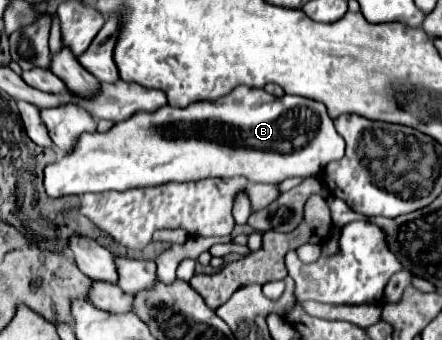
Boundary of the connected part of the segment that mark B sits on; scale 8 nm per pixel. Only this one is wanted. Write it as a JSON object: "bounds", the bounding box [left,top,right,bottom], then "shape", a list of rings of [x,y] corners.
{"bounds":[45,87,345,197],"shape":[[[235,87],[235,91],[231,91],[229,95],[215,99],[215,101],[197,101],[191,103],[189,107],[161,107],[155,113],[135,113],[133,117],[129,117],[127,121],[115,123],[109,131],[105,133],[83,133],[77,141],[75,151],[71,151],[69,155],[59,157],[57,163],[45,167],[45,191],[49,197],[63,197],[63,195],[83,195],[83,193],[101,193],[101,191],[125,191],[131,187],[153,187],[153,185],[161,185],[167,181],[199,181],[205,177],[245,177],[251,183],[281,183],[289,177],[317,177],[325,171],[325,167],[331,161],[341,159],[345,153],[345,141],[343,137],[335,131],[331,117],[327,115],[327,109],[323,103],[315,101],[315,99],[307,99],[307,97],[295,97],[295,95],[283,95],[283,97],[275,97],[269,95],[263,89],[253,89],[253,87]]]}

